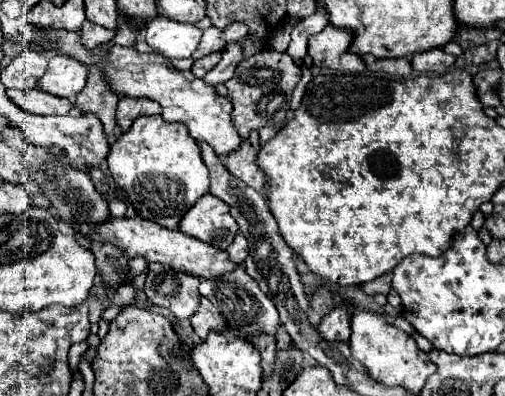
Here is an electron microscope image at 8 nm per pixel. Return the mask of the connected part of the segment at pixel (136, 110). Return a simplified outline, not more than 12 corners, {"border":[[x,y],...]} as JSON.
{"border":[[121,97],[115,119],[127,131],[137,117],[161,113],[157,101]]}

